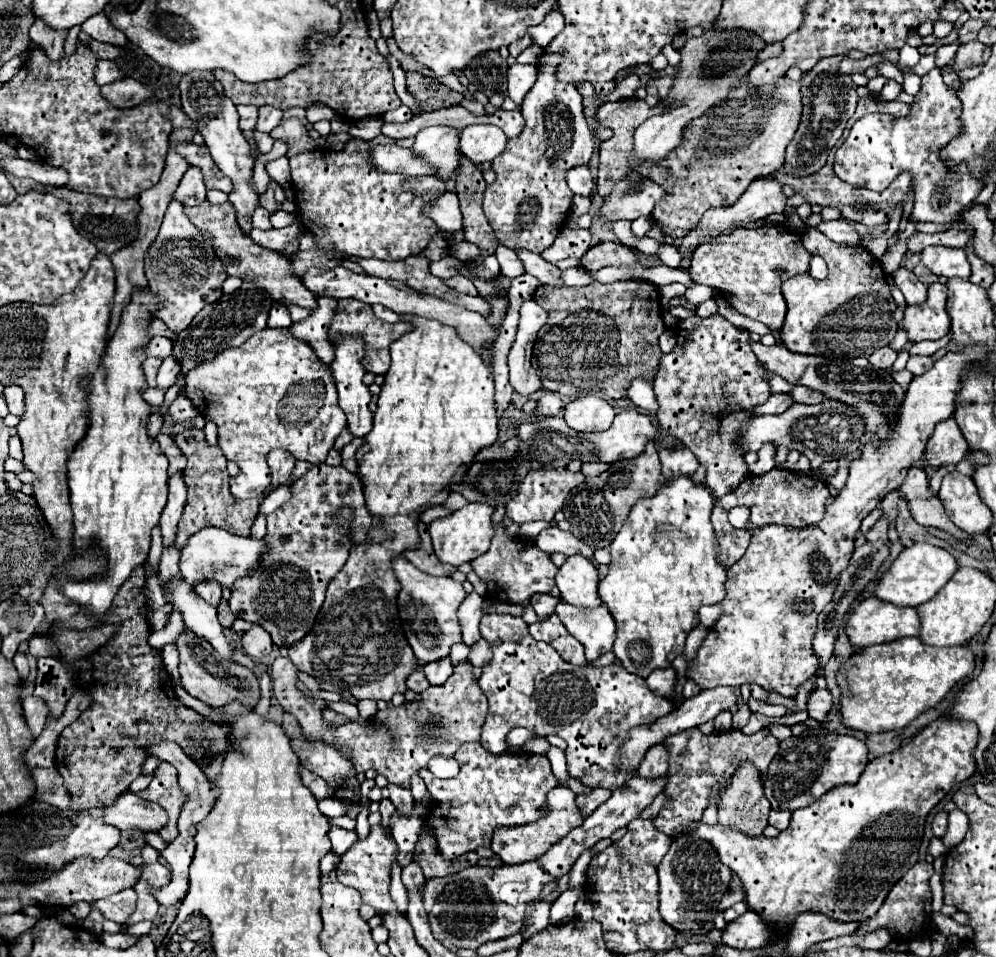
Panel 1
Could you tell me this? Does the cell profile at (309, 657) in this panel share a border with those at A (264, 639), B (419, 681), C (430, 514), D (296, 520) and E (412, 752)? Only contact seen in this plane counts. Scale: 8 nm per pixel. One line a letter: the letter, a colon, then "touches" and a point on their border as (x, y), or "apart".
A: apart
B: touches (408, 675)
C: touches (426, 509)
D: touches (328, 585)
E: touches (293, 663)

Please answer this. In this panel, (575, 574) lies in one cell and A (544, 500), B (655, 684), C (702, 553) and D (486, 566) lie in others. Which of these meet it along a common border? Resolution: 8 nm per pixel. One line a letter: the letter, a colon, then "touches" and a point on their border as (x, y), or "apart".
A: apart
B: apart
C: touches (597, 591)
D: touches (555, 575)

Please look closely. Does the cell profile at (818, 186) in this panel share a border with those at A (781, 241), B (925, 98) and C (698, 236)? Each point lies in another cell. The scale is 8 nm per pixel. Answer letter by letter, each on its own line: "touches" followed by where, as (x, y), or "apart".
A: apart
B: touches (866, 187)
C: touches (773, 179)

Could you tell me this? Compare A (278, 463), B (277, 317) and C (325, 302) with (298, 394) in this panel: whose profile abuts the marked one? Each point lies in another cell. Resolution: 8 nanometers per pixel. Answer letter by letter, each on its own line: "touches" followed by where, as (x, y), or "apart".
A: touches (269, 466)
B: touches (275, 328)
C: touches (309, 346)

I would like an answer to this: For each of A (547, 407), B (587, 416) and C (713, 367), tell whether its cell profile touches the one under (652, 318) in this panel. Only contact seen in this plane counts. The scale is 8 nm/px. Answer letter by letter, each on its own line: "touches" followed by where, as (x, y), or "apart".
A: touches (553, 391)
B: touches (589, 393)
C: touches (658, 364)

